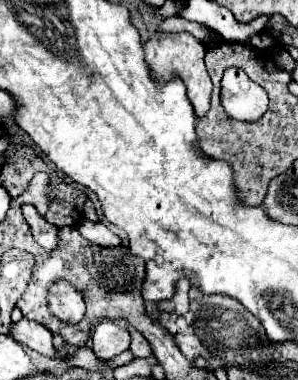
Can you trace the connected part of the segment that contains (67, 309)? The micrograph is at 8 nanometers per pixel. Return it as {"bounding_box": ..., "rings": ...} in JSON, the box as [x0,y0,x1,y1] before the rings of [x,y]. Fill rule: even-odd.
{"bounding_box":[48,281,84,323],"rings":[[[66,281],[52,285],[48,295],[48,307],[56,317],[60,317],[66,323],[78,323],[84,317],[82,293]]]}

